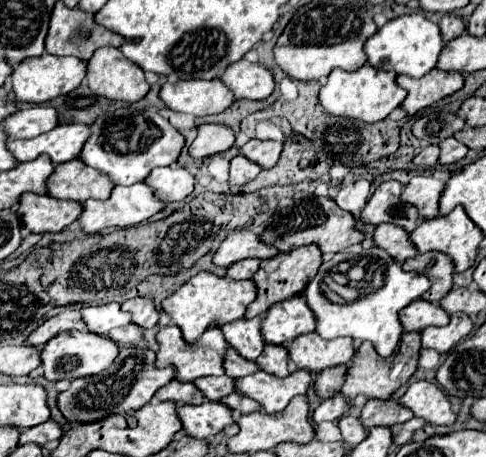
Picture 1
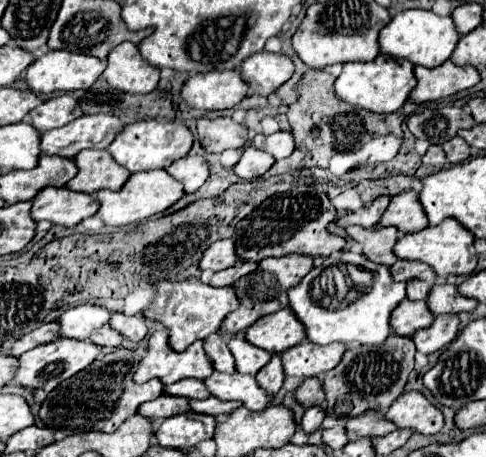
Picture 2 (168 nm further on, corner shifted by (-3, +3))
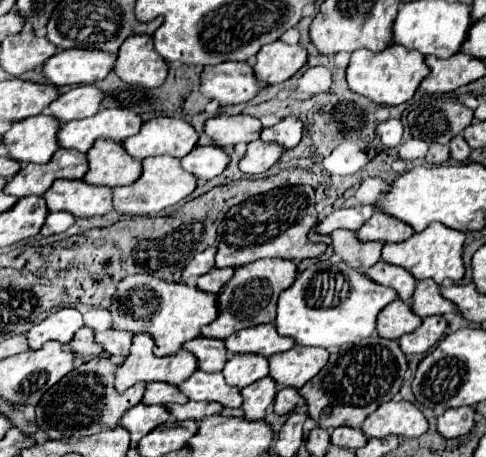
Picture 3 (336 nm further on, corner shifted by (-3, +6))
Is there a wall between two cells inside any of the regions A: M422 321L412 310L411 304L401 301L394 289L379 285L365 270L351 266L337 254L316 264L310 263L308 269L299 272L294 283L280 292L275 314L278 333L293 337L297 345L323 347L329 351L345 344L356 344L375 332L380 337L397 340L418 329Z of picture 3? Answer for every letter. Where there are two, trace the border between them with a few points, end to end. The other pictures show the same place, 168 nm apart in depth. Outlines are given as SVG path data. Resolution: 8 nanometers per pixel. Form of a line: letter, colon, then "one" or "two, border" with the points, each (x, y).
A: two, border (397, 298), (376, 317), (375, 328), (377, 331)

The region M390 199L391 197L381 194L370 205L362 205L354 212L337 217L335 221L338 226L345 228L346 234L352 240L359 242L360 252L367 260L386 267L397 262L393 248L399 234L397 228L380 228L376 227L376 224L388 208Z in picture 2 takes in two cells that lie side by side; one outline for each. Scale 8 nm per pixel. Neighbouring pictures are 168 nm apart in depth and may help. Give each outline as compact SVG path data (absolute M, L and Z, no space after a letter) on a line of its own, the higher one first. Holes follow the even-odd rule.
M381 194L374 199L370 205L362 205L361 208L354 212L349 212L342 215L341 218L336 218L336 224L342 228L347 226L360 226L361 228L374 229L377 222L380 221L382 214L388 208L391 197Z
M347 226L346 234L359 242L363 256L371 260L376 265L392 266L397 262L393 253L394 244L397 242L399 234L397 228L375 227L374 229L361 228L360 226Z

